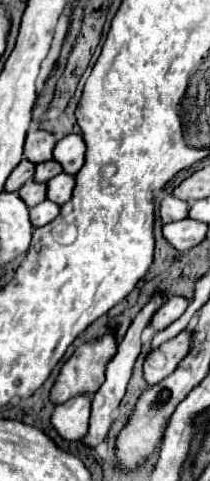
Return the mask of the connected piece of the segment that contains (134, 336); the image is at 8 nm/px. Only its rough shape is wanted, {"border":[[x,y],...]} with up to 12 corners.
{"border":[[162,292],[138,312],[92,398],[86,448],[106,438],[120,406],[140,334],[166,302]]}

